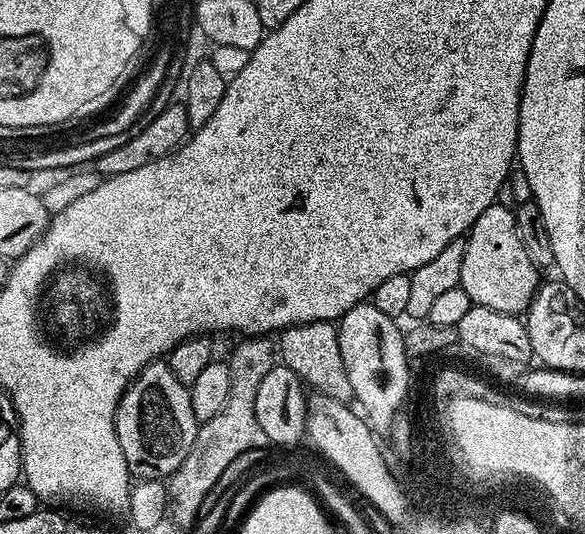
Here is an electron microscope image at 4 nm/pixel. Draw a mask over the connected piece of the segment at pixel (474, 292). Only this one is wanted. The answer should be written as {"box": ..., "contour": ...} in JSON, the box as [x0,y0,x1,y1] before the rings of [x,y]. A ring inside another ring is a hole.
{"box":[459,204,541,313],"contour":[[[491,204],[473,222],[465,239],[465,262],[461,262],[459,287],[469,294],[472,305],[498,312],[526,313],[541,283],[541,272],[529,254],[525,254],[525,246],[521,246],[514,211],[506,204]]]}

